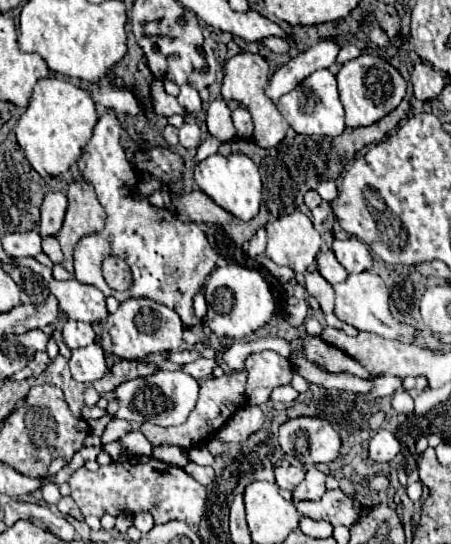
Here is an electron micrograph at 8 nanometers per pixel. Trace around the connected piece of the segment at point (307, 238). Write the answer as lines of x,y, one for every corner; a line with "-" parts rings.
295,210
267,226
267,250
265,256
271,258
279,266
289,266
301,276
315,260
321,236
313,228
311,220

